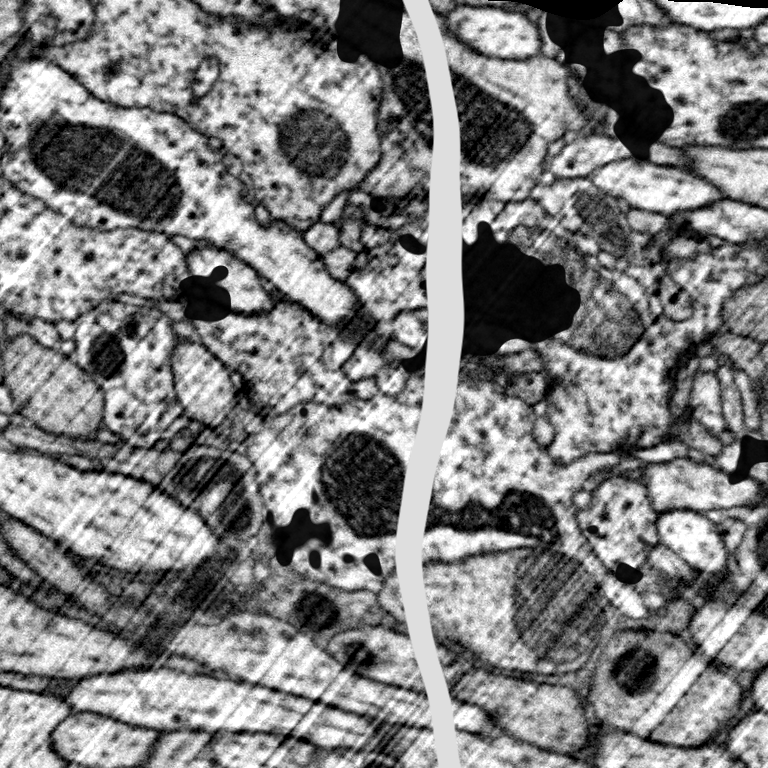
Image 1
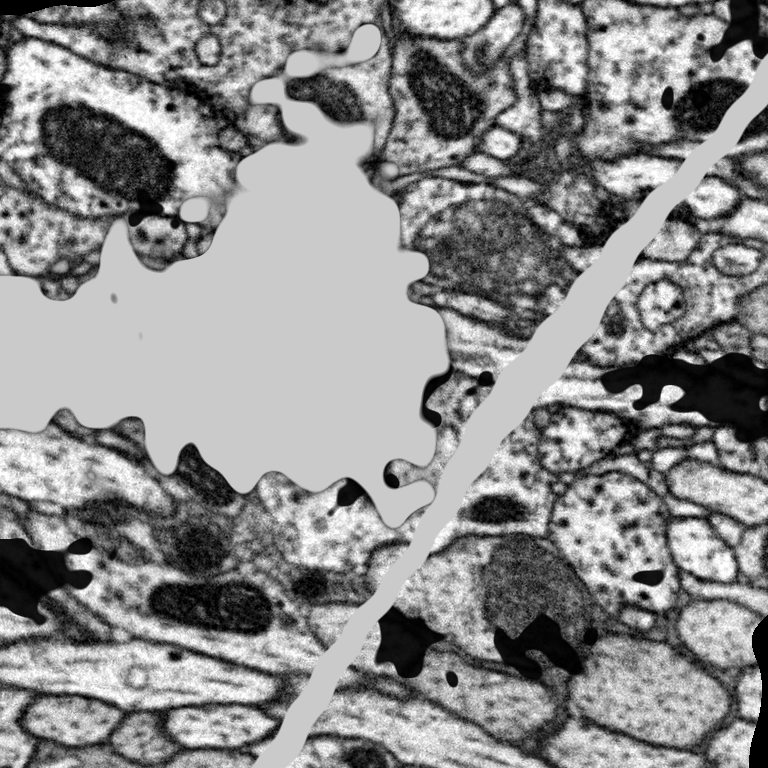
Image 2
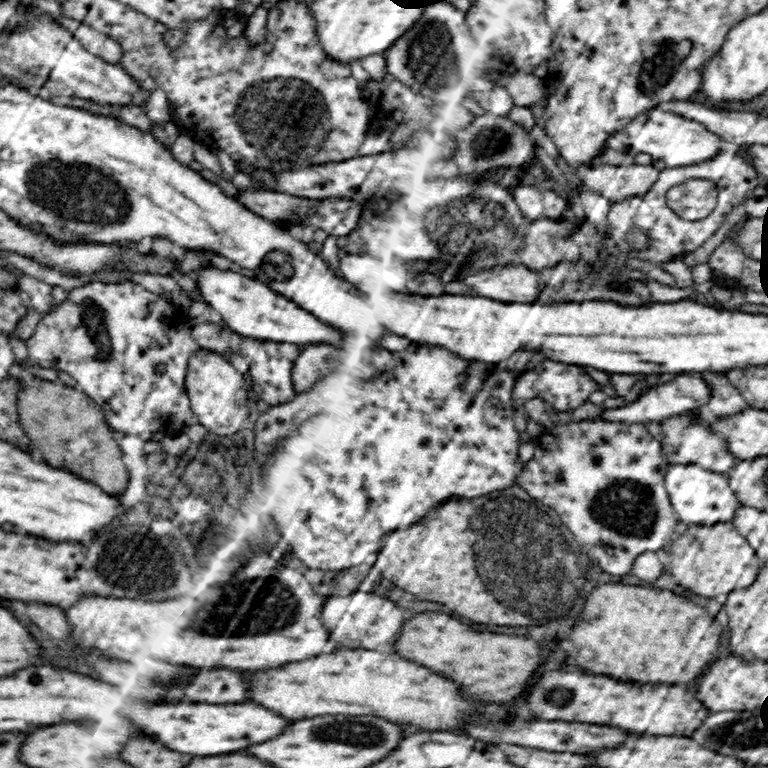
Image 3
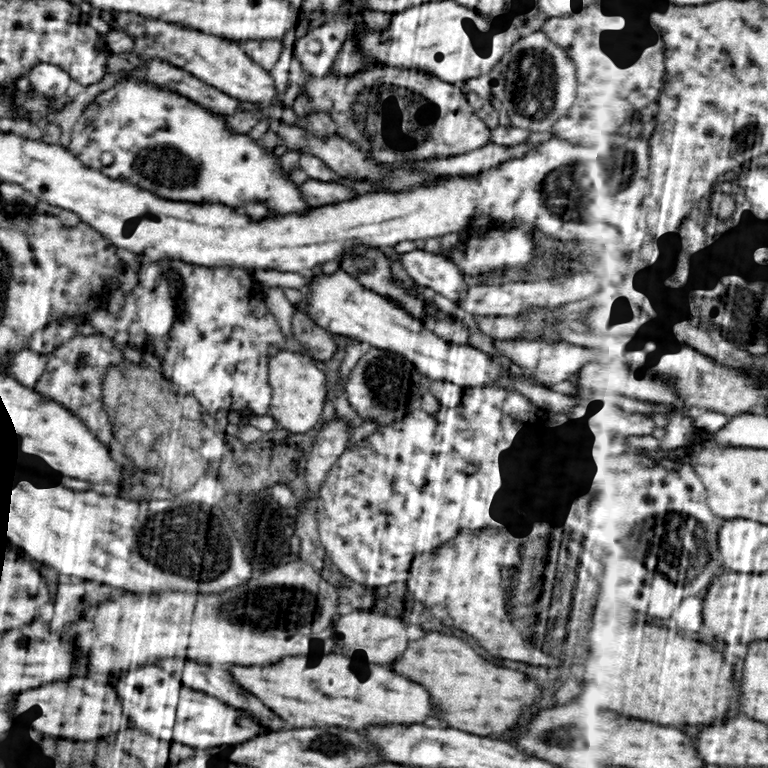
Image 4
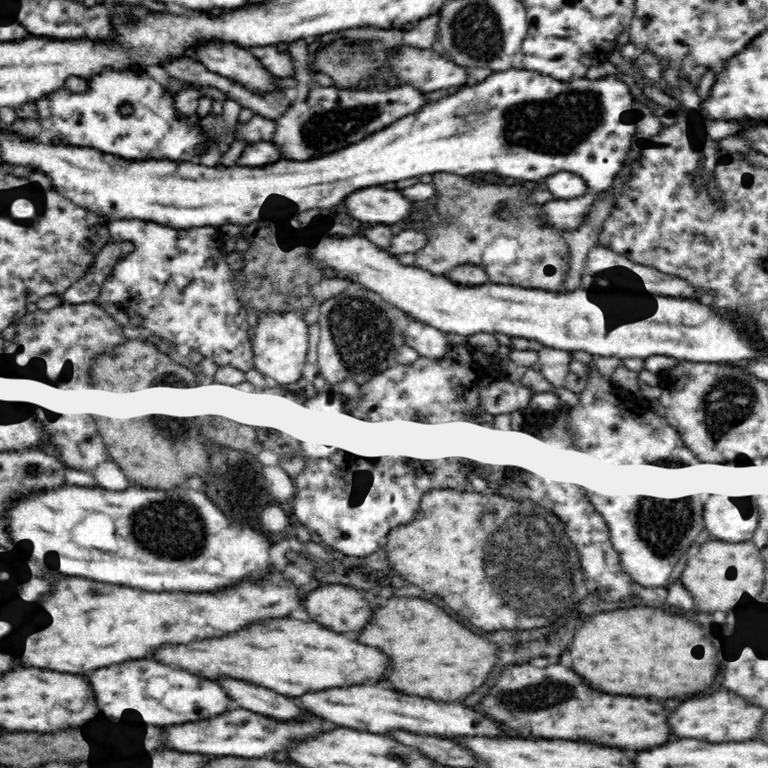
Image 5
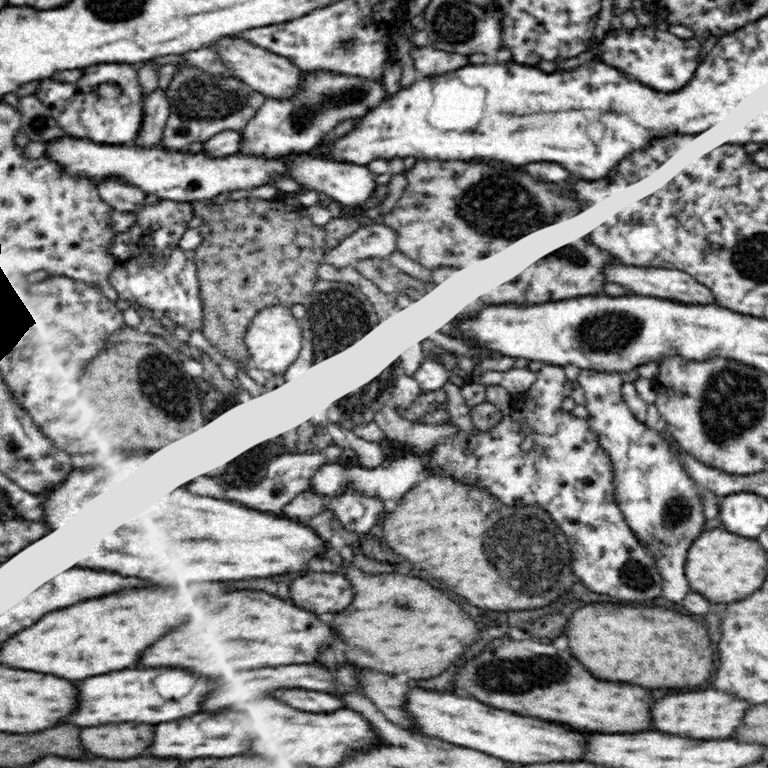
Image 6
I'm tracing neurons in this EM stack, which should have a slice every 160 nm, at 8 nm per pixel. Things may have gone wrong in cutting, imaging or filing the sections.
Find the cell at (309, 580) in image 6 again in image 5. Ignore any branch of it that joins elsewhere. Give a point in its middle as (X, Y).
(341, 609)

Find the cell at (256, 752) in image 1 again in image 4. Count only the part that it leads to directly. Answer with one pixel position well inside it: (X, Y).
(156, 703)

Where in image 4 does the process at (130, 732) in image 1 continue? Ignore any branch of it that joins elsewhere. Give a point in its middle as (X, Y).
(81, 709)

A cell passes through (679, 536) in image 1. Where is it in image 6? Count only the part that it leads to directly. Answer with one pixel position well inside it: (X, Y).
(746, 515)

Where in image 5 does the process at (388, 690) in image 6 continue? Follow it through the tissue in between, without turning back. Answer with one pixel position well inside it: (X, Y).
(437, 749)

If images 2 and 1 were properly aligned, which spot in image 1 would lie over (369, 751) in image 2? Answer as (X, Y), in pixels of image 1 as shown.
(364, 755)

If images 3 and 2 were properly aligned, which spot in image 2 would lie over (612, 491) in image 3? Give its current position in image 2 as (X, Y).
(620, 542)

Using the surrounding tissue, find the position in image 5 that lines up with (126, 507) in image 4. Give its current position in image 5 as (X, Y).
(107, 500)

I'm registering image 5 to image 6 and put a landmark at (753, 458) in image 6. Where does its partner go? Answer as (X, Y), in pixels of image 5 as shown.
(748, 437)

